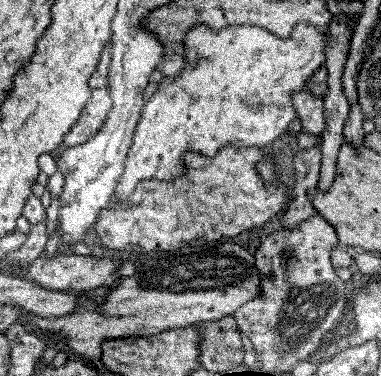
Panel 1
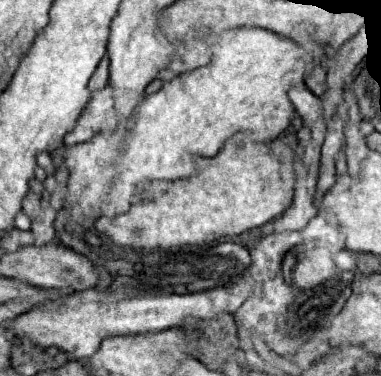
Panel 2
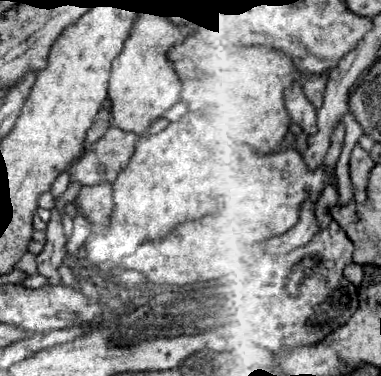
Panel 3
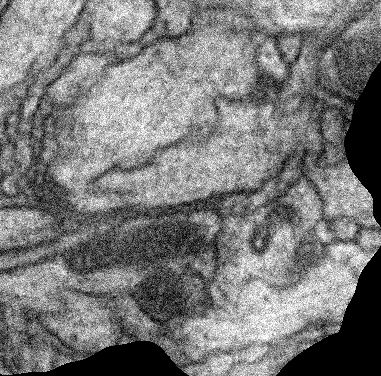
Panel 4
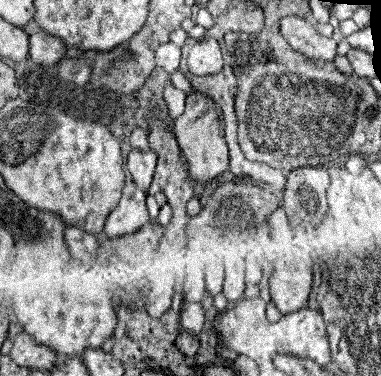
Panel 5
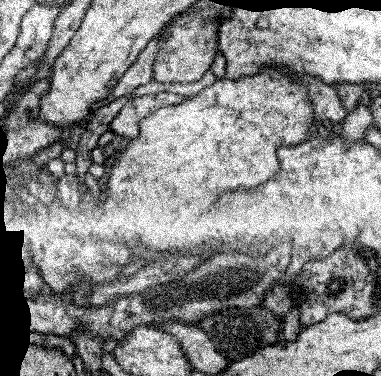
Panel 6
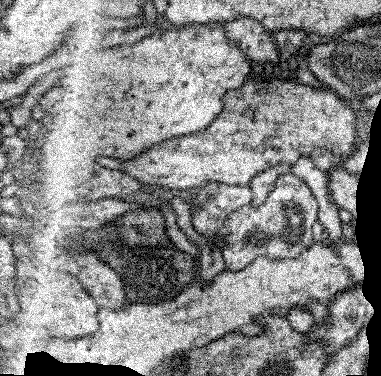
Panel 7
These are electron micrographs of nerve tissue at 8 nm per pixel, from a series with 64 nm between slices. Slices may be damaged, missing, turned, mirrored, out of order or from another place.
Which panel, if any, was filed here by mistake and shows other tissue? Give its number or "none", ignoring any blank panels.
5

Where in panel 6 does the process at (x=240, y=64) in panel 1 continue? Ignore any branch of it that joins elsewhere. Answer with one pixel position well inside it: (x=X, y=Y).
(x=229, y=137)

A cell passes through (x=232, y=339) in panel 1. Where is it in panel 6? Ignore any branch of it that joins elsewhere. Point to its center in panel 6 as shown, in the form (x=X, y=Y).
(x=236, y=332)

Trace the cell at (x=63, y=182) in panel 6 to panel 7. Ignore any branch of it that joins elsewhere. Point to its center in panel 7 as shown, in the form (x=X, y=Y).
(x=14, y=145)

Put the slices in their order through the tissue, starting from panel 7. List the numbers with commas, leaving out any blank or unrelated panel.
7, 6, 4, 3, 2, 1

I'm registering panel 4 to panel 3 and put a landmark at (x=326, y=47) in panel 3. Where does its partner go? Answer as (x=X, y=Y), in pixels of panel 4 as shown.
(x=303, y=3)

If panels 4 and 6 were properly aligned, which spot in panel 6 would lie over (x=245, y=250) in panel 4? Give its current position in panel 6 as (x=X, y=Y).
(x=320, y=293)

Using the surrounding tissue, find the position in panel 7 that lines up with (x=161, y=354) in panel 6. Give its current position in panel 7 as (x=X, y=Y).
(x=73, y=297)

